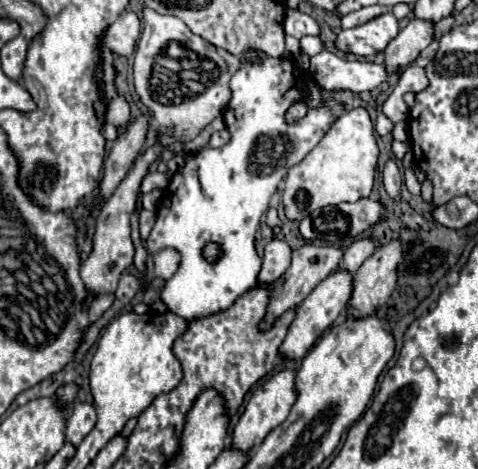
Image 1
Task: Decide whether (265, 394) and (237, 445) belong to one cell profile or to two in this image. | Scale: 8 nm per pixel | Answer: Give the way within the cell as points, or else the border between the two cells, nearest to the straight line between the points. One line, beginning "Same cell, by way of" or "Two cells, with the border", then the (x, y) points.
Same cell, by way of (264, 426)

